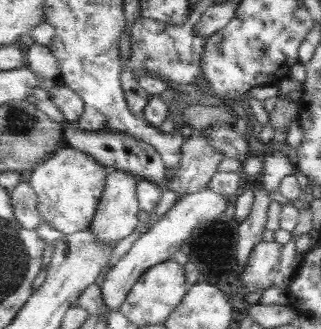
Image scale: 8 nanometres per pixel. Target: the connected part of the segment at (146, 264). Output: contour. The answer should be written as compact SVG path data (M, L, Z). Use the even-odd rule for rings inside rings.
M210 185L201 192L187 194L179 198L173 206L141 237L139 237L130 248L129 252L123 256L113 267L108 269L106 279L102 284L103 300L108 308L113 308L116 312L118 308L127 300L128 292L135 286L135 283L156 264L172 259L181 244L191 238L195 228L202 222L215 220L220 214L228 209L231 196L219 194L210 189Z

